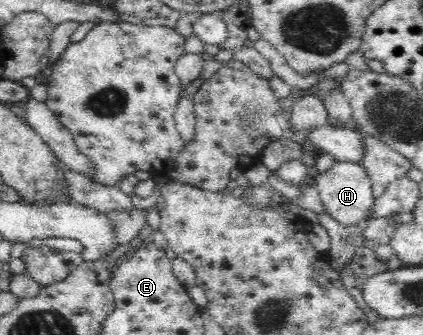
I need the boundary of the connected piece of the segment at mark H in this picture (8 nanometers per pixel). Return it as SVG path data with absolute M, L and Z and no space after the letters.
M335 161L335 163L316 177L316 187L326 213L344 226L357 225L369 219L370 211L374 206L371 178L361 165L348 161Z

